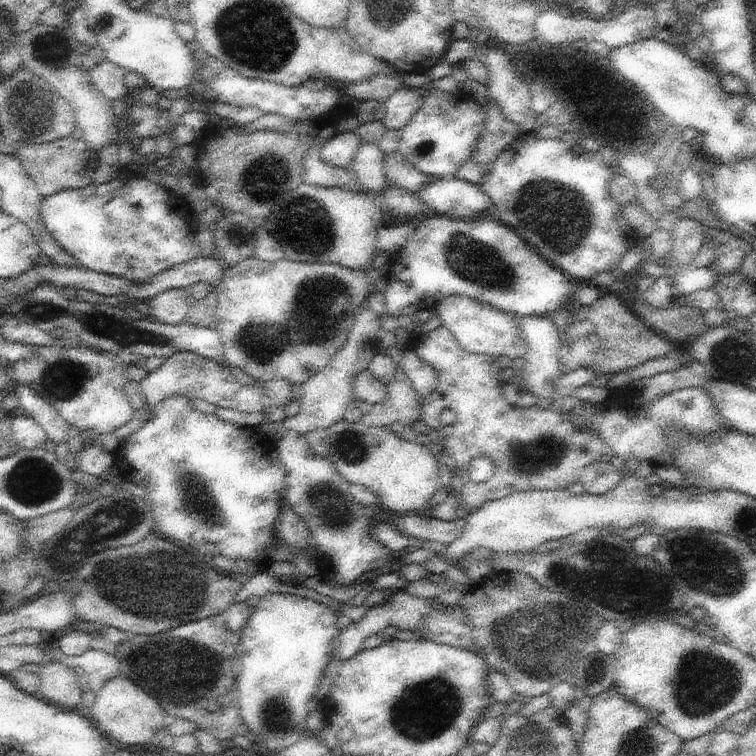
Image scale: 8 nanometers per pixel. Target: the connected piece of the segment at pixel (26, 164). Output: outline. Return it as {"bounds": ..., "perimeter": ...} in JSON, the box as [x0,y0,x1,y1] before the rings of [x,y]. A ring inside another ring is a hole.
{"bounds":[13,138,99,198],"perimeter":[[[61,138],[57,142],[49,142],[49,144],[19,144],[17,152],[13,146],[13,154],[17,156],[17,160],[21,162],[23,170],[29,174],[29,178],[35,182],[39,194],[43,198],[61,192],[61,190],[83,190],[91,184],[91,176],[95,172],[95,168],[99,166],[99,158],[97,152],[83,140],[75,140],[75,138]]]}

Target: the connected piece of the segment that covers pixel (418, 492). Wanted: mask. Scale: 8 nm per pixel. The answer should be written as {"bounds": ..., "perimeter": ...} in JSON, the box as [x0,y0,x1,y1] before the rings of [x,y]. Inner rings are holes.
{"bounds":[327,418,441,514],"perimeter":[[[347,418],[327,428],[329,458],[337,472],[349,482],[371,488],[381,498],[381,508],[389,514],[421,512],[429,506],[429,498],[441,488],[437,478],[437,462],[433,454],[417,442],[401,440],[387,428],[369,428],[361,420],[349,422]]]}

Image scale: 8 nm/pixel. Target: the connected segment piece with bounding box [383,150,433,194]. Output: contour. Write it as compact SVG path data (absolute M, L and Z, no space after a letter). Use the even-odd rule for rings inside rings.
M397 150L395 154L385 156L385 176L387 182L393 186L401 186L407 192L419 192L427 182L431 182L433 178L427 174L421 174L413 164L409 164L403 154Z

